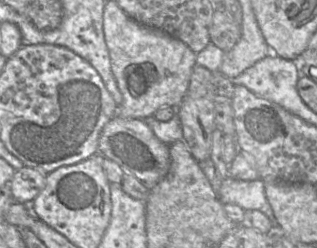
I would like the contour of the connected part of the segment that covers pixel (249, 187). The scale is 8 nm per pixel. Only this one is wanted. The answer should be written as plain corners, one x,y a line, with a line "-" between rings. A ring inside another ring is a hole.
227,177
223,180
217,197
222,204
234,204
245,211
261,211
271,221
274,232
281,232
266,198
263,180
242,181

